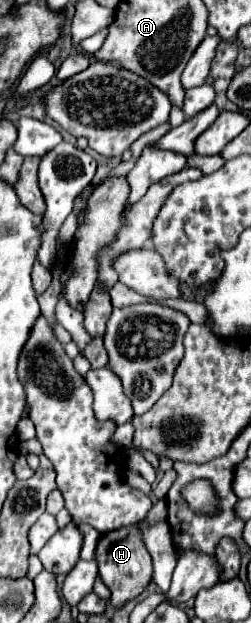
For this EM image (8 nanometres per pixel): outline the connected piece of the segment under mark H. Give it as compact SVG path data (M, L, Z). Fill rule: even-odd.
M159 500L151 510L149 516L145 520L141 520L141 524L133 524L133 528L119 528L117 532L107 532L105 536L99 538L97 550L95 550L95 560L99 566L99 576L103 578L103 582L109 586L111 590L111 602L113 606L121 606L127 600L137 598L151 582L151 556L145 548L143 542L143 532L141 526L153 526L157 522L165 522L167 520L167 502Z

